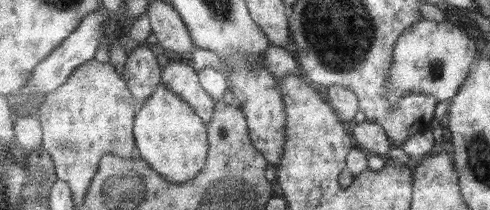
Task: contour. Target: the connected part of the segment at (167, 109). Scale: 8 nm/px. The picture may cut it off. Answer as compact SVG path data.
M162 84L139 110L135 135L141 156L160 174L174 183L190 183L207 166L208 132L206 122L195 113L183 96Z

